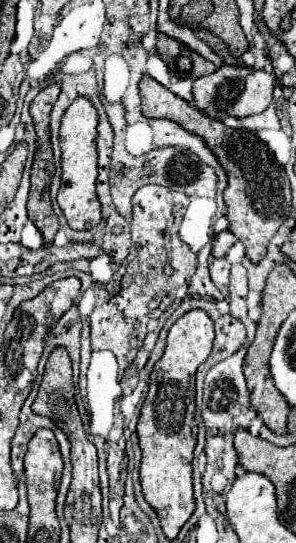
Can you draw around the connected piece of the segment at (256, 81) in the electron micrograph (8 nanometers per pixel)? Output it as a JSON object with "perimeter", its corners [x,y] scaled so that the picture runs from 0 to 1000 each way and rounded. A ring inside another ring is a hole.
{"perimeter":[[[757,118],[723,136],[655,147],[642,188],[669,206],[682,206],[689,214],[703,214],[716,221],[730,221],[730,214],[743,214],[743,210],[831,217],[831,214],[878,210],[885,203],[899,203],[912,195],[926,155],[932,155],[932,144],[919,136],[899,136],[892,129]]]}

